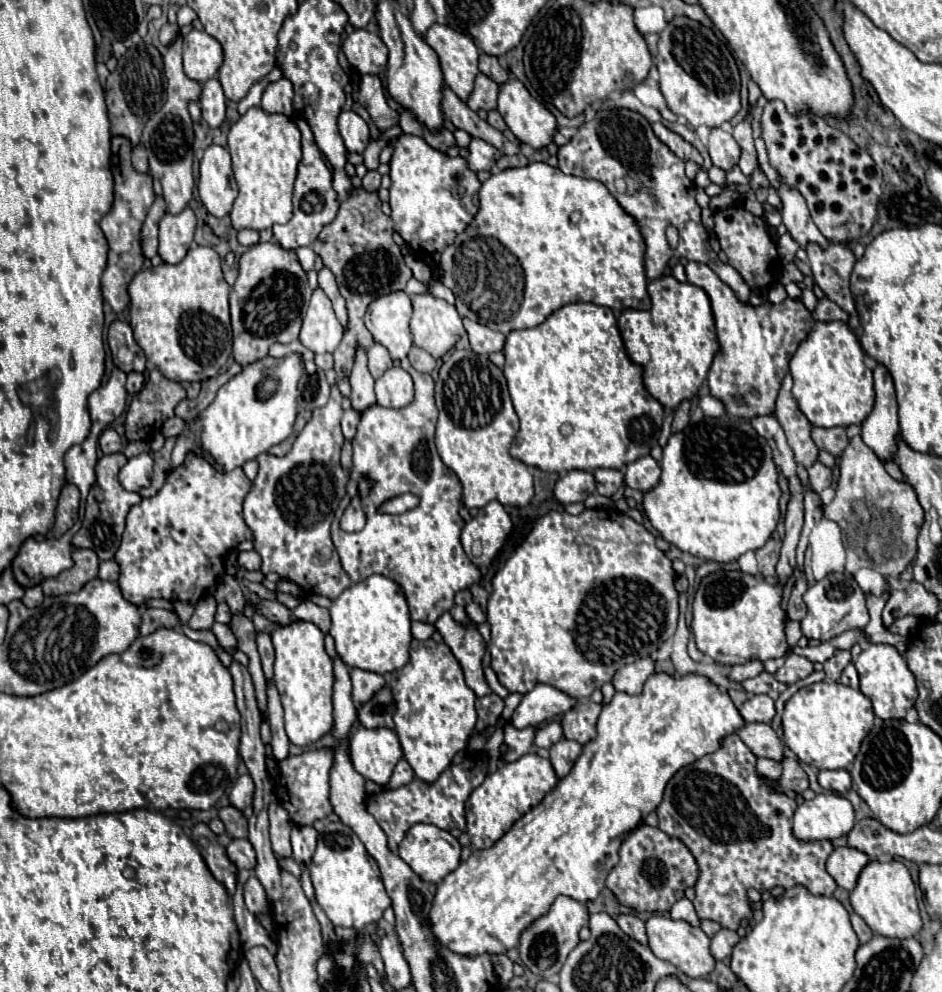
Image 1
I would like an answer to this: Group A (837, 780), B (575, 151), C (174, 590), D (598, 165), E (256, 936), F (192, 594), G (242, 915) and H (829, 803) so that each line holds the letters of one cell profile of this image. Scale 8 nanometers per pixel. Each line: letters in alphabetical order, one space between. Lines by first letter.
A
B D
C F
E G
H

